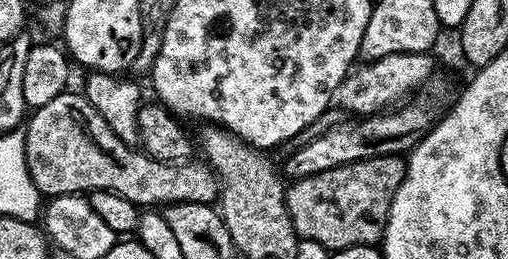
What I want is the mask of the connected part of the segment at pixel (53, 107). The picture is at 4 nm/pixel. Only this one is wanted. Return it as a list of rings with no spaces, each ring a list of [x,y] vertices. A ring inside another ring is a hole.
[[[65,90],[46,102],[46,106],[35,109],[27,117],[25,134],[26,166],[29,167],[30,178],[37,187],[41,197],[75,196],[77,194],[91,194],[98,190],[106,190],[114,194],[122,194],[122,198],[130,198],[137,206],[167,206],[182,202],[198,202],[199,204],[217,203],[221,183],[207,163],[192,164],[181,162],[167,164],[147,156],[139,147],[122,142],[110,126],[106,126],[106,118],[90,106],[90,102],[79,91]]]

